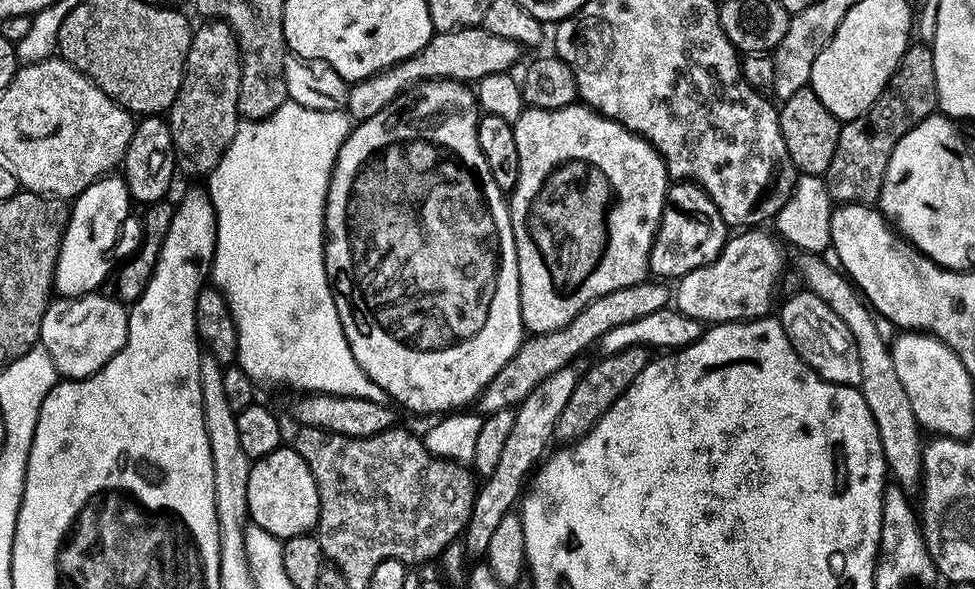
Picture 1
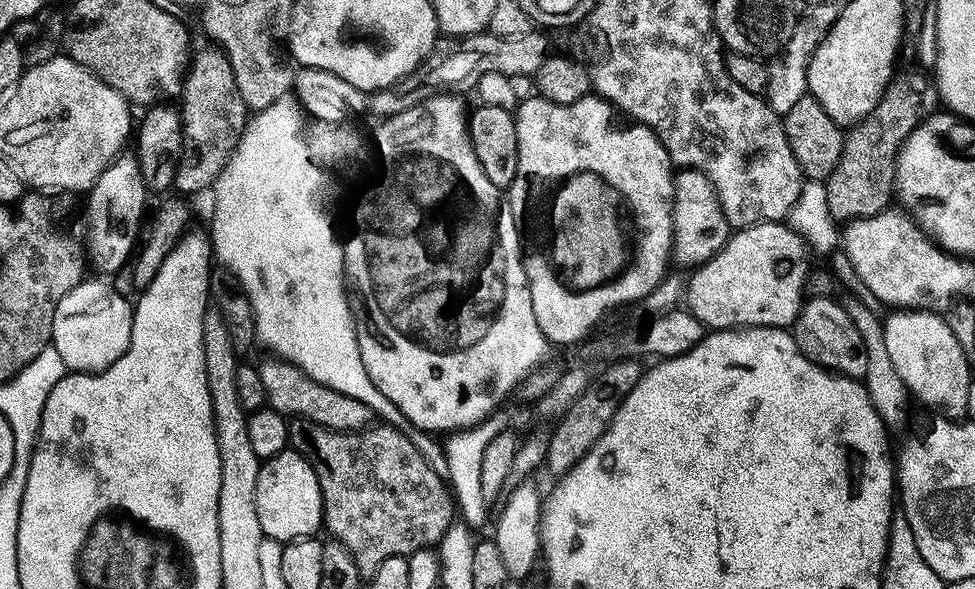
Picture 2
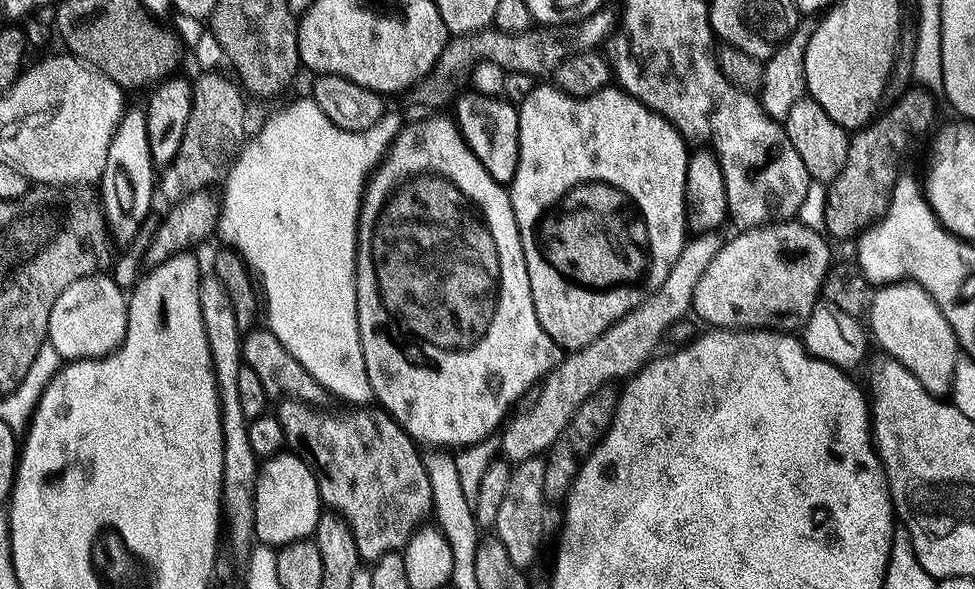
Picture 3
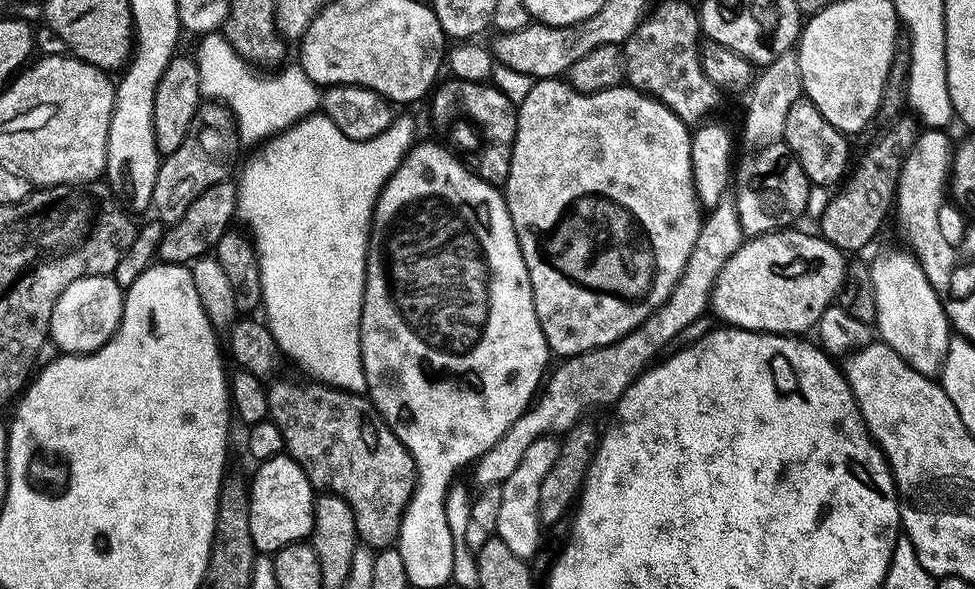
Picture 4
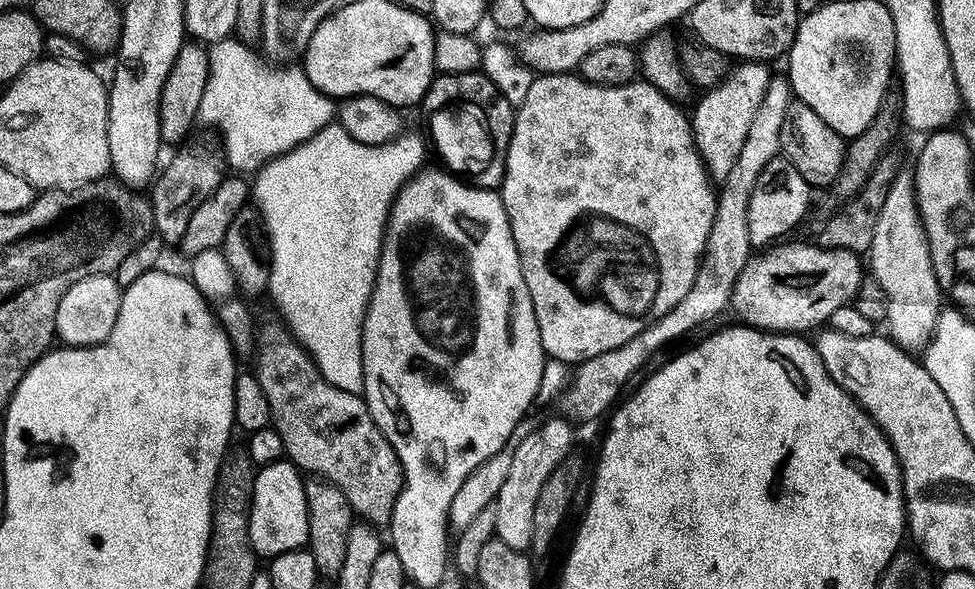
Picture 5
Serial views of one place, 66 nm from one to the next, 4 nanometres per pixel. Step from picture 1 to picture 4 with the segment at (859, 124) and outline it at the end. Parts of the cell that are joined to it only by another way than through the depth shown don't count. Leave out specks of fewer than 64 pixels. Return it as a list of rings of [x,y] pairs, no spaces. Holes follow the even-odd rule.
[[[904,118],[891,125],[885,131],[888,133],[877,144],[870,145],[861,154],[860,161],[857,164],[855,161],[851,165],[846,179],[839,185],[840,193],[837,196],[835,193],[829,199],[825,212],[818,218],[819,235],[823,236],[826,242],[838,246],[840,252],[860,254],[860,251],[879,234],[884,218],[887,214],[889,216],[896,199],[900,171],[918,135],[917,125],[911,119],[909,120]]]

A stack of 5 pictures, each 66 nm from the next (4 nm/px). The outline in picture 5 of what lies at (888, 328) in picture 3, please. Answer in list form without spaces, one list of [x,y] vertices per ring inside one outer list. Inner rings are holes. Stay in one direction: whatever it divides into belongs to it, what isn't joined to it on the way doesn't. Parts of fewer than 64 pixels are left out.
[[[897,171],[892,179],[886,202],[882,202],[882,214],[878,214],[878,226],[874,226],[871,256],[871,275],[880,284],[884,299],[888,301],[887,331],[901,348],[913,354],[919,353],[927,348],[936,328],[936,320],[942,311],[942,293],[934,274],[924,226],[920,223],[911,171]]]

